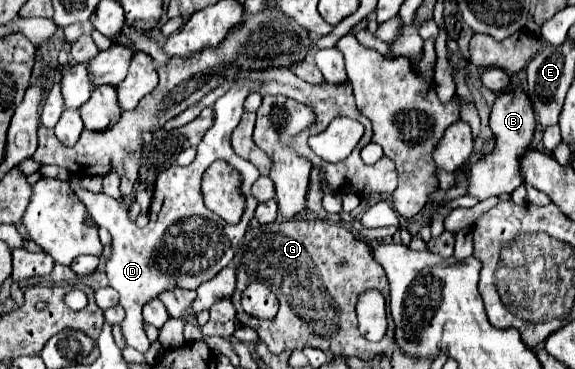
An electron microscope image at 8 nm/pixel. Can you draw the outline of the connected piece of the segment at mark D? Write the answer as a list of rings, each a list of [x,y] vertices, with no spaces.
[[[232,84],[230,90],[220,100],[216,100],[214,126],[206,132],[206,136],[198,144],[196,160],[190,166],[174,164],[158,176],[150,204],[150,222],[144,228],[138,228],[131,222],[129,210],[122,207],[117,200],[110,198],[104,192],[90,192],[80,188],[78,176],[70,178],[70,188],[84,202],[90,216],[96,220],[98,226],[108,228],[108,232],[112,234],[112,254],[106,262],[106,276],[108,276],[108,286],[112,286],[120,294],[120,304],[126,312],[126,318],[120,322],[126,346],[132,346],[140,352],[146,352],[150,348],[150,340],[144,332],[144,322],[142,322],[142,306],[150,302],[150,298],[156,298],[158,294],[174,286],[184,290],[196,290],[200,282],[206,282],[208,278],[214,278],[220,270],[224,270],[236,254],[238,238],[242,238],[252,218],[244,214],[242,220],[236,226],[232,226],[226,224],[222,218],[214,218],[214,214],[208,212],[210,224],[206,224],[206,206],[202,202],[200,182],[202,174],[214,160],[226,160],[242,174],[242,192],[246,196],[250,194],[250,186],[260,174],[244,158],[238,158],[238,154],[230,146],[230,134],[238,126],[244,110],[240,106],[244,104],[250,92],[252,88],[248,84],[246,86]]]

